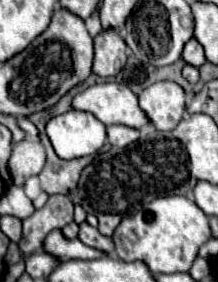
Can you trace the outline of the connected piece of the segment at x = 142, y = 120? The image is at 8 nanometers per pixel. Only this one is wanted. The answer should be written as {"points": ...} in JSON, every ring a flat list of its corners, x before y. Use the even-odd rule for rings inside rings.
{"points":[[98,83,86,87,72,99,72,109,96,115,106,127,128,125,140,129,148,125,146,115,138,107,138,97,124,83]]}

